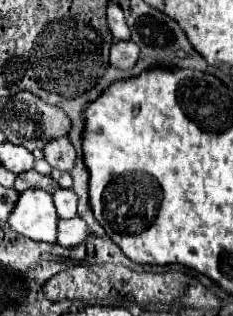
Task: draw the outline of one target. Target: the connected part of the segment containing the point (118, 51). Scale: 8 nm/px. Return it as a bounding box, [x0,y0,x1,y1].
[111,41,139,69]

